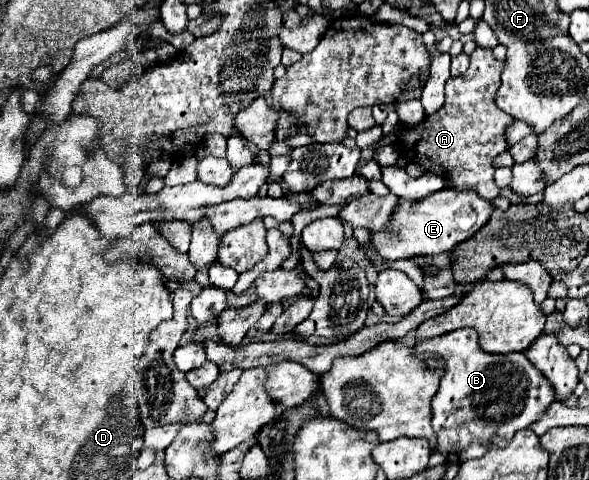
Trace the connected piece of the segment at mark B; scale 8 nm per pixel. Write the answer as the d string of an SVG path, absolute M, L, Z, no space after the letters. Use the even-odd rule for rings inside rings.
M456 329L428 339L418 343L414 351L426 355L428 367L444 367L446 371L432 399L432 427L438 435L438 453L442 453L448 463L480 459L492 445L506 447L516 431L528 429L556 401L554 387L524 353L486 353L480 349L474 329ZM434 353L442 359L434 359Z

